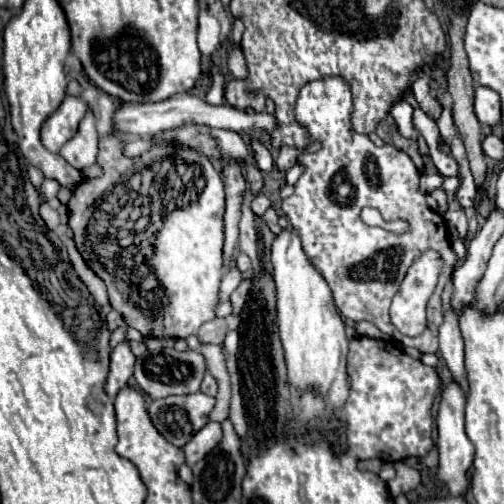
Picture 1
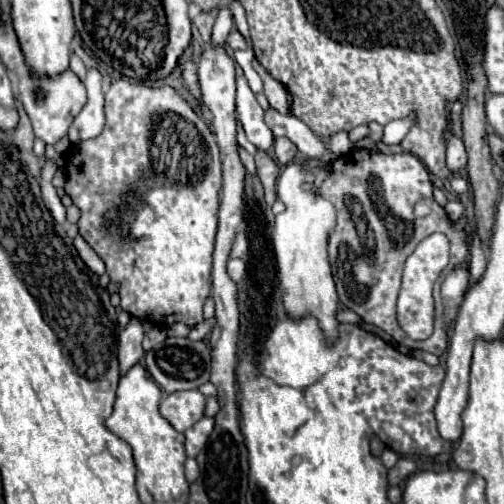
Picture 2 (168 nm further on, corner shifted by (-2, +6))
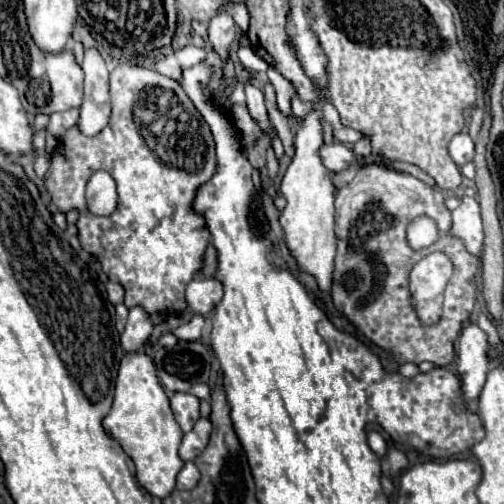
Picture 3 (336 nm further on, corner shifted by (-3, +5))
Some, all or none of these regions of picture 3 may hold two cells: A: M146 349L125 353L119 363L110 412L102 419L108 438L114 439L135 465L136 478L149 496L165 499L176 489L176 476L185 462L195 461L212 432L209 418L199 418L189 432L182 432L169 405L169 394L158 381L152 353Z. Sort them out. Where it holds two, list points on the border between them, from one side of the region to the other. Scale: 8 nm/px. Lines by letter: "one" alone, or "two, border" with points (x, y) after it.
A: two, border (183, 432), (178, 448), (178, 456), (184, 462)

